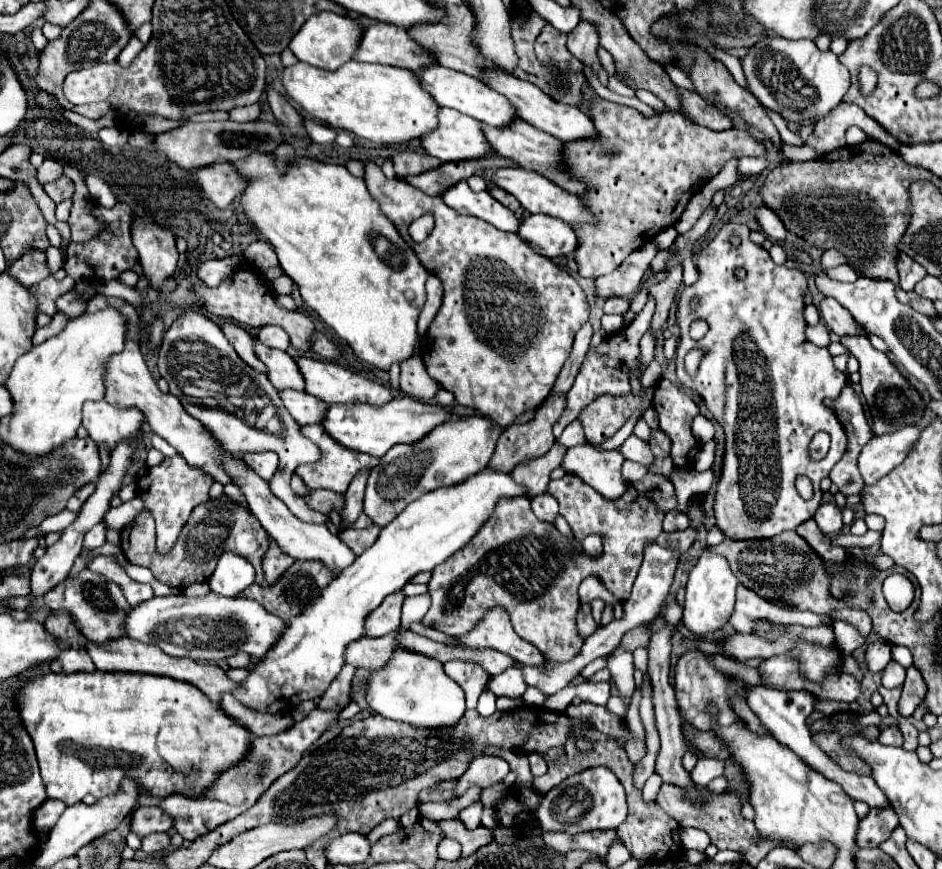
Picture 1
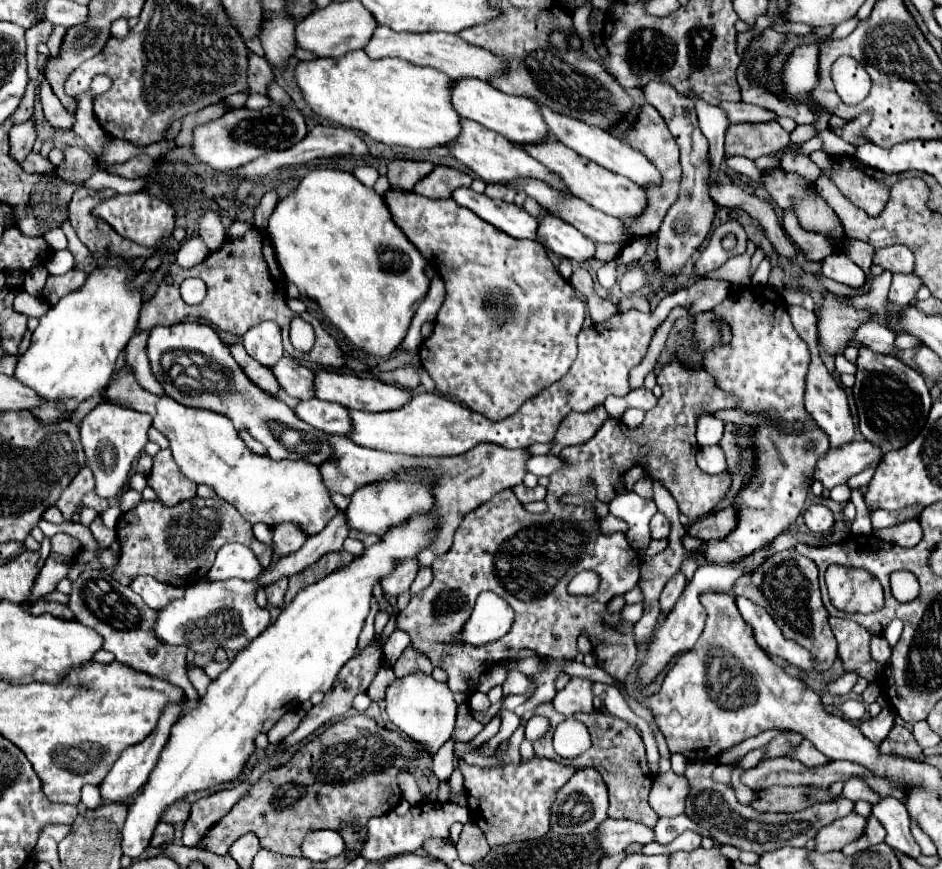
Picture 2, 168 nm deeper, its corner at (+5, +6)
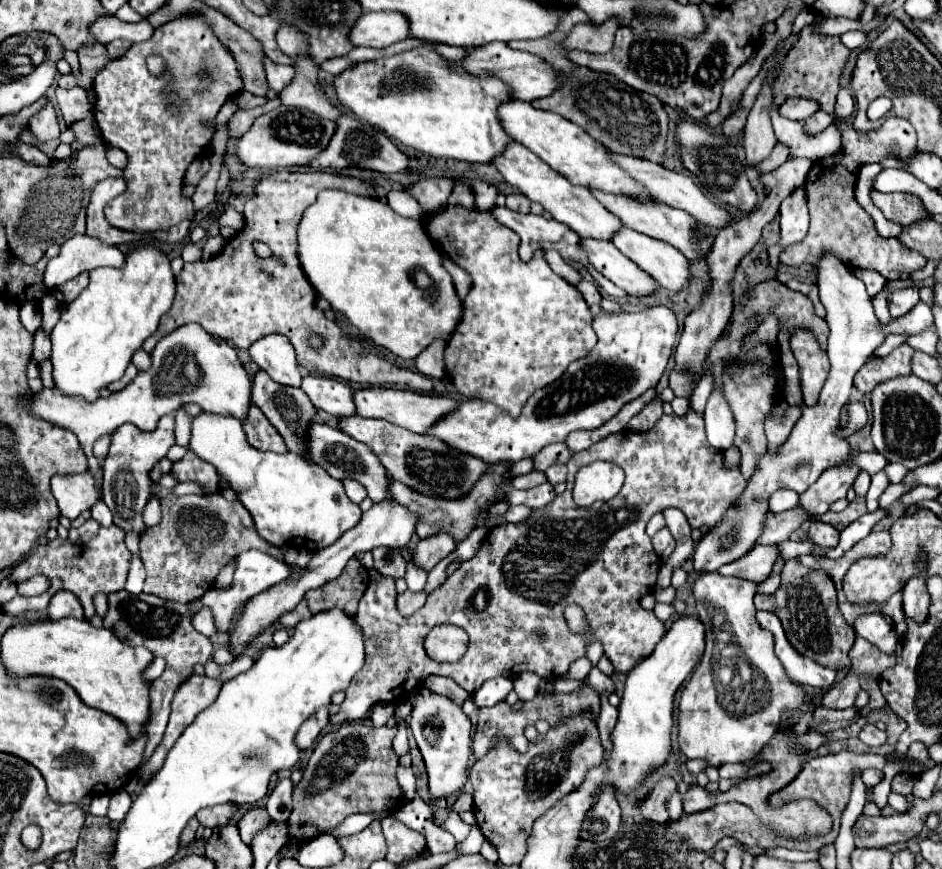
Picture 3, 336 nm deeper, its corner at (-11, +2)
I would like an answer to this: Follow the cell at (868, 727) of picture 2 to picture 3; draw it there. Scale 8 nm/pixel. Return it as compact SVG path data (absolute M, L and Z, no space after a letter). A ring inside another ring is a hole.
M866 725L858 735L870 747L882 747L886 743L886 731L880 731L876 725Z

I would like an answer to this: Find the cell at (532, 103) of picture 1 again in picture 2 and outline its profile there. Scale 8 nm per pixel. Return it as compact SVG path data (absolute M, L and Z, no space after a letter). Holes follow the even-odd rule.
M538 105L538 107L540 107L542 113L544 113L544 119L546 119L548 127L550 127L550 133L552 133L558 141L562 141L566 147L574 149L578 155L582 155L582 157L586 157L586 159L590 159L590 161L594 161L594 163L598 163L598 165L602 165L602 167L606 167L608 171L612 171L612 173L616 173L616 175L622 175L622 177L634 181L634 183L640 185L640 187L646 187L646 185L660 185L660 183L662 183L660 171L658 171L640 151L628 147L628 143L620 141L618 137L610 135L608 131L598 131L596 127L590 127L590 125L586 125L586 123L582 123L582 121L576 121L576 119L570 119L570 117L564 117L564 115L558 115L558 113L554 113L552 109L548 109L548 107L544 107L544 105Z

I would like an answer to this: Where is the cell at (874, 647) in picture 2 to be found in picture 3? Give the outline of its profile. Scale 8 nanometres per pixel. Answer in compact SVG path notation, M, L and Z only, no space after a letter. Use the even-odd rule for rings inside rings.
M864 615L860 619L856 619L854 623L854 631L856 635L868 639L870 643L874 643L880 651L894 655L896 647L898 647L898 637L892 625L888 625L884 621L884 617L880 615Z

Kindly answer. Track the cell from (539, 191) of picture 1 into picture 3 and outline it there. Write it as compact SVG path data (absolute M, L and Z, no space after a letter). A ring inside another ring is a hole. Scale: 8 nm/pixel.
M622 227L620 231L616 231L616 235L612 237L612 243L630 259L634 261L642 271L646 271L648 275L652 275L662 287L670 289L670 291L680 291L682 287L688 285L688 259L670 243L664 243L660 239L652 239L648 235L642 235L630 227Z

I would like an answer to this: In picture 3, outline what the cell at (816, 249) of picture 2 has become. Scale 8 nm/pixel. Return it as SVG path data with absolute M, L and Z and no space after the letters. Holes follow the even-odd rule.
M888 117L882 127L870 131L868 135L860 135L852 125L838 121L836 123L842 133L842 149L830 157L818 159L808 175L806 197L810 209L810 229L808 235L794 245L788 245L780 253L780 263L790 267L800 267L802 263L818 265L826 251L846 263L850 269L874 269L884 279L900 279L902 273L912 273L926 265L926 259L900 245L898 239L886 239L874 231L874 223L870 215L858 207L854 199L856 175L862 163L878 163L890 153L896 153L900 159L904 155L912 155L916 151L916 131L914 127L900 117Z

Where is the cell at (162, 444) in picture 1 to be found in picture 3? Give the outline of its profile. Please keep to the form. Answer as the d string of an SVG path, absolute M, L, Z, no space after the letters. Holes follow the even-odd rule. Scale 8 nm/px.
M176 411L176 443L186 447L190 441L190 415L184 411Z

